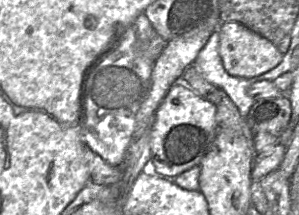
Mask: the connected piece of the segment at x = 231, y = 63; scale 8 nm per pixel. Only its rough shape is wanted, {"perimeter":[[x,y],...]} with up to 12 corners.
{"perimeter":[[221,22],[219,53],[231,76],[253,78],[283,60],[271,41]]}

